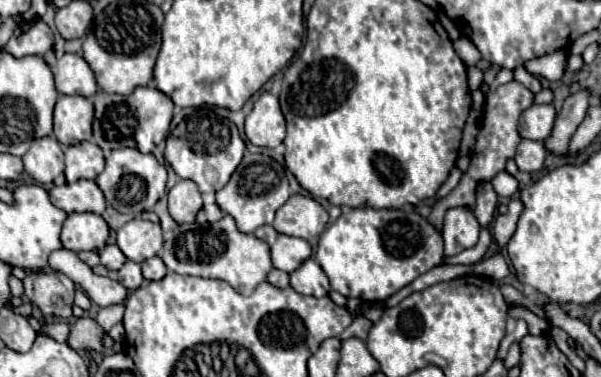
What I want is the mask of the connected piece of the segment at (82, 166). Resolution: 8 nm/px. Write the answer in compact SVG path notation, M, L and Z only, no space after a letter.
M80 142L78 146L66 148L66 180L76 182L80 178L96 180L104 170L104 154L100 146L92 142Z

